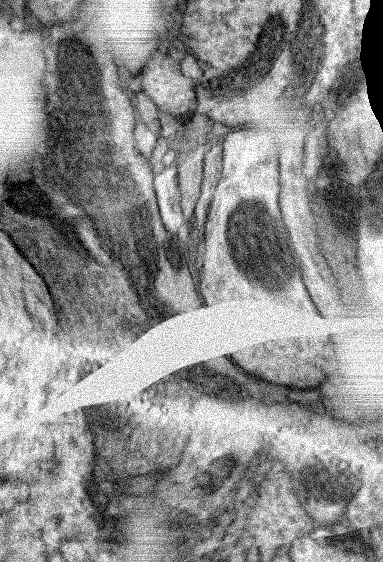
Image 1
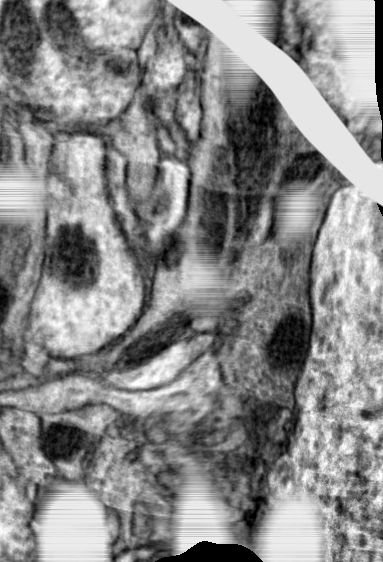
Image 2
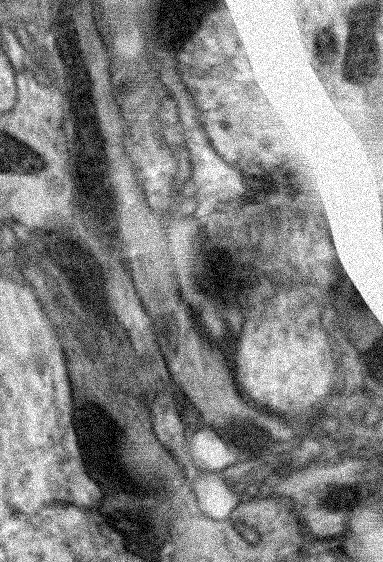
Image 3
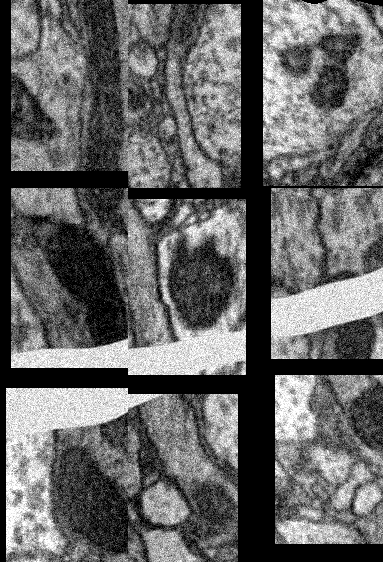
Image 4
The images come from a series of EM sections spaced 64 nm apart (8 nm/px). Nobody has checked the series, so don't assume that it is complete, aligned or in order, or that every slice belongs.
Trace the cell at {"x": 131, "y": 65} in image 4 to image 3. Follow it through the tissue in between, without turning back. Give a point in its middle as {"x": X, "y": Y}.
{"x": 128, "y": 38}

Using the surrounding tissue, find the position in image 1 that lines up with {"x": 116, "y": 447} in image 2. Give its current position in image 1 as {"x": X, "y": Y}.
{"x": 274, "y": 481}

